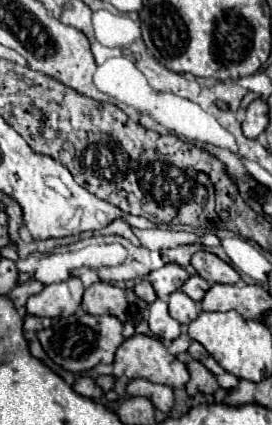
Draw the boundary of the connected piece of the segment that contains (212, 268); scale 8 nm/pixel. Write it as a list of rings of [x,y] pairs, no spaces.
[[[197,251],[191,257],[191,265],[195,267],[197,275],[201,275],[209,283],[237,283],[241,279],[229,263],[209,251]]]

